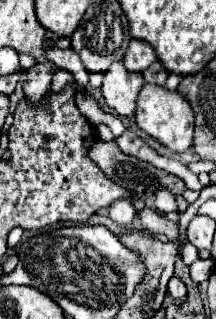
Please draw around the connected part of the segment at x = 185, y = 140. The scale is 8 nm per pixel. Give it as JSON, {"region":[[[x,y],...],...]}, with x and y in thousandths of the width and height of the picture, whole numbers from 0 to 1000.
{"region":[[[667,263],[639,301],[639,339],[630,339],[630,389],[694,426],[731,433],[759,458],[815,476],[852,476],[889,458],[898,426],[898,351],[880,339],[880,320],[815,282],[778,282],[759,270],[722,263]]]}

